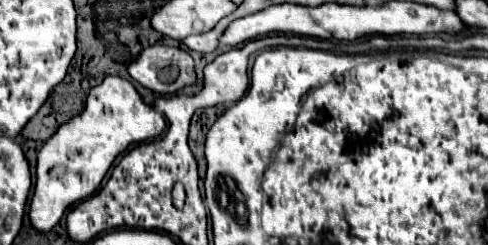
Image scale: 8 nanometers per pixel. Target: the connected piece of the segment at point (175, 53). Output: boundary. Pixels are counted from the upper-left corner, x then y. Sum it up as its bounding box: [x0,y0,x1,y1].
[129,45,197,95]

